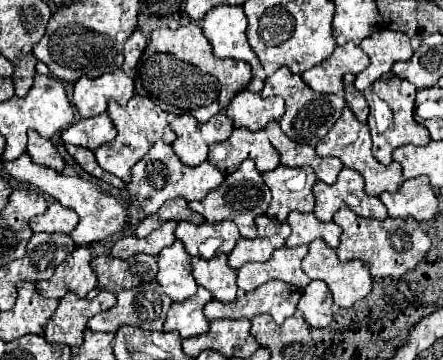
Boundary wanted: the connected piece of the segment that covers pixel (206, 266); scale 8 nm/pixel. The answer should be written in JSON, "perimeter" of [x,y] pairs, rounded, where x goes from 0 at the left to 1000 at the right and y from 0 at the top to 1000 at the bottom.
{"perimeter":[[[488,708],[479,719],[433,714],[433,764],[447,792],[474,803],[483,831],[497,836],[528,836],[537,797],[533,797],[533,753],[515,742],[510,708]]]}

